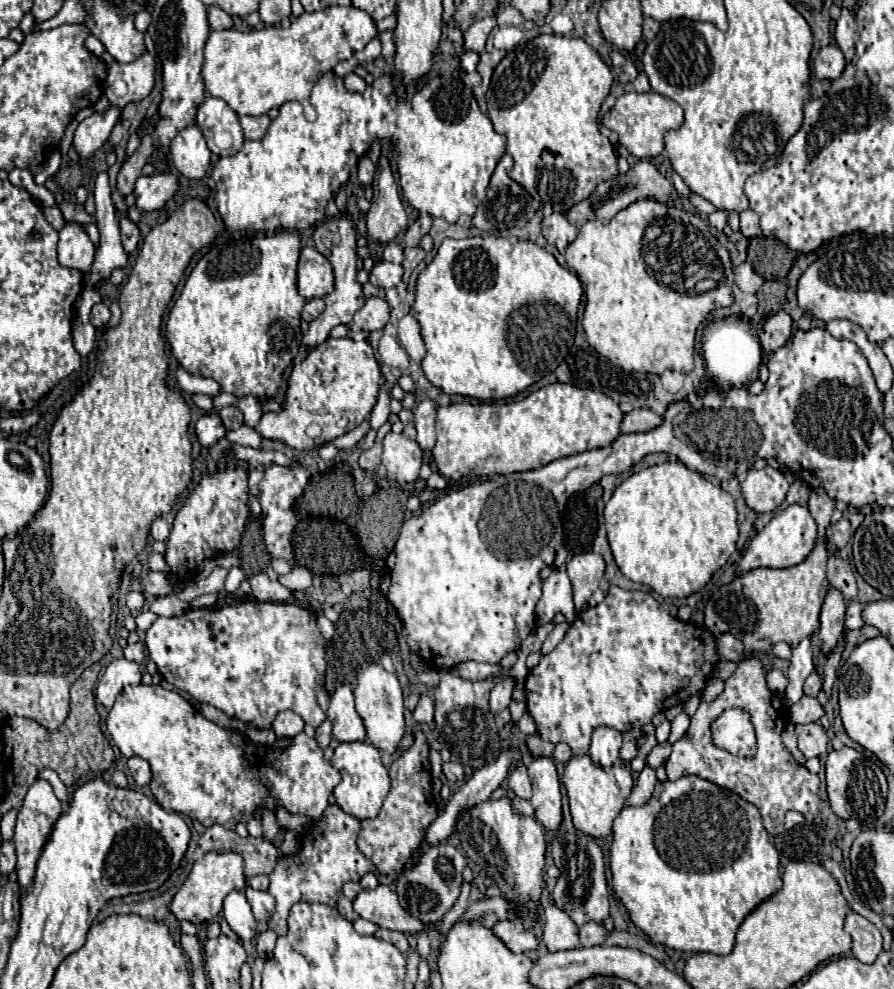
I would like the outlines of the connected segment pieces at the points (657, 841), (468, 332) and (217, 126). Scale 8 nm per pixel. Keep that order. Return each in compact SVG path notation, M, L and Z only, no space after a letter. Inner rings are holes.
M683 776L675 782L661 782L655 786L653 796L649 800L647 806L639 806L639 808L623 808L621 814L615 818L613 822L613 844L611 844L611 852L609 852L609 868L613 874L613 890L619 896L619 900L625 904L631 922L641 928L651 940L657 940L673 950L681 950L681 952L709 952L709 954L729 954L735 946L735 934L739 930L739 926L743 924L743 920L759 906L763 904L767 898L771 898L775 892L781 890L781 872L779 872L779 854L767 834L767 830L763 828L761 822L761 814L759 810L749 804L747 800L743 800L741 796L737 796L731 790L719 788L707 780L701 780L697 776Z
M487 236L487 238L465 238L465 240L447 238L447 240L443 240L443 244L441 244L437 256L433 258L433 262L419 274L415 296L417 298L415 298L415 304L411 308L411 314L419 320L421 336L423 336L425 346L427 346L427 356L423 358L423 364L421 364L427 380L445 394L461 394L461 396L469 396L469 398L475 398L475 400L493 402L493 400L511 398L511 396L527 390L533 382L537 382L541 376L547 376L549 372L553 372L565 360L565 356L569 352L569 344L573 344L577 310L579 310L579 304L581 304L583 288L581 288L579 278L573 272L559 266L557 260L553 258L553 254L549 254L545 248L537 246L535 242L519 240L513 246L505 238Z
M207 96L197 108L197 126L207 146L217 156L231 156L243 144L243 132L237 114L221 98Z

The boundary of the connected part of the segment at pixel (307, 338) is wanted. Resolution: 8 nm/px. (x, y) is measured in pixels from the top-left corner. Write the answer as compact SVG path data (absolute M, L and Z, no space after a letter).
M345 210L337 212L337 216L327 218L323 224L319 224L313 232L313 242L317 246L317 250L327 256L327 260L333 266L335 272L335 290L331 294L327 294L325 300L325 310L323 314L309 322L307 332L303 332L303 346L307 346L307 350L323 344L329 338L329 332L339 326L339 324L349 324L355 316L355 312L359 312L365 304L365 296L363 296L363 288L357 282L357 226L355 222L347 216Z

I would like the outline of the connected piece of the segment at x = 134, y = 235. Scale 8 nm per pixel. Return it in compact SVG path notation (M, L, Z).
M117 210L117 216L119 216L119 228L121 228L121 242L123 242L123 248L127 254L133 254L137 250L137 244L139 244L139 228L135 222L131 222L131 218L127 218L127 214L119 212Z

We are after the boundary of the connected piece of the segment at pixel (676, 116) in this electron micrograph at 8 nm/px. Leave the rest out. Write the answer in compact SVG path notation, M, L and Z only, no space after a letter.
M625 92L617 98L615 106L605 112L603 124L619 136L619 142L639 160L655 158L663 152L663 136L669 130L677 130L683 124L683 110L671 98L657 92Z

